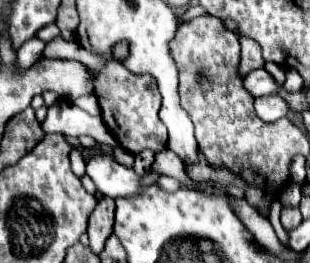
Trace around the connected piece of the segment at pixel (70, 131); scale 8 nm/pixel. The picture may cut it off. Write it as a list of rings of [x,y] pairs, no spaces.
[[[60,100],[56,102],[56,106],[48,108],[46,120],[42,122],[42,130],[44,134],[62,134],[68,138],[78,138],[82,134],[88,134],[96,138],[100,144],[118,146],[118,142],[114,140],[114,136],[110,134],[100,116],[92,116],[66,100]]]

